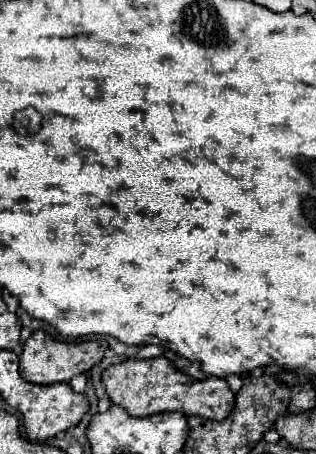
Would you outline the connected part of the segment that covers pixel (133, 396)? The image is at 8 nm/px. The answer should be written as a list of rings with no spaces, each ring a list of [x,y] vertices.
[[[166,357],[154,359],[126,359],[110,365],[102,373],[102,383],[114,405],[124,407],[132,417],[148,417],[164,411],[178,411],[182,415],[198,415],[204,419],[222,421],[234,407],[234,393],[226,379],[210,377],[206,381],[192,381],[180,373]]]

